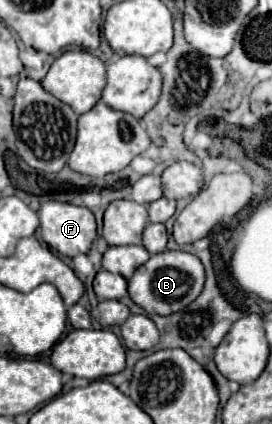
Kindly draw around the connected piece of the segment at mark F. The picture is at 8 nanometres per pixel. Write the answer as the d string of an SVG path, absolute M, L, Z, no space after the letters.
M46 202L38 210L42 240L62 256L86 254L96 240L94 214L88 208L64 202Z

